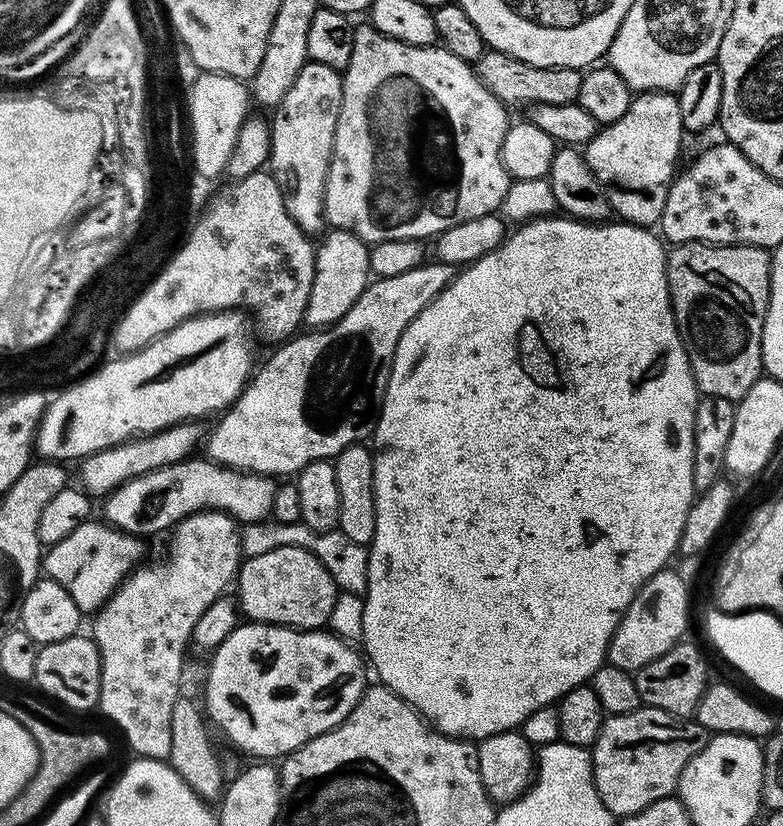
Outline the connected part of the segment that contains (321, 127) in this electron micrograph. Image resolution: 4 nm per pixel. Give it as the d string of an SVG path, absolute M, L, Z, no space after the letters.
M307 63L302 66L302 70L298 74L298 78L294 78L294 86L290 86L290 90L286 90L286 98L282 98L282 102L271 113L270 127L272 129L272 152L268 155L267 167L272 173L274 182L278 182L278 190L282 190L282 202L286 206L286 210L290 214L290 218L294 218L296 225L309 234L315 234L320 227L325 227L324 219L324 183L328 177L328 167L332 161L332 136L336 133L336 115L340 112L340 99L344 93L344 77L339 67L331 64L314 64Z

